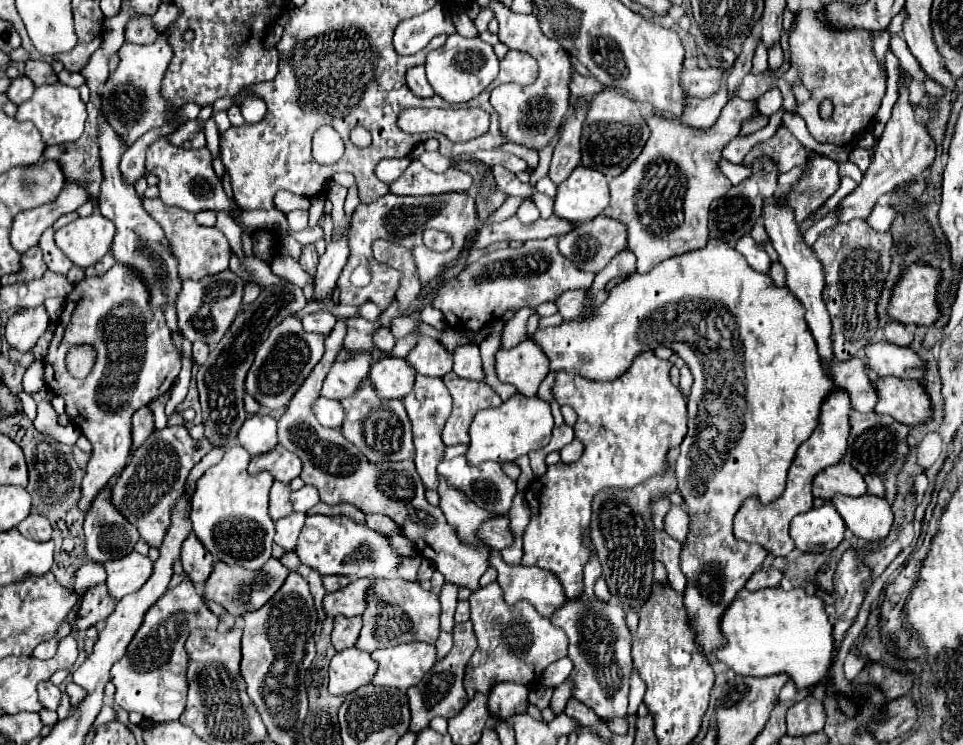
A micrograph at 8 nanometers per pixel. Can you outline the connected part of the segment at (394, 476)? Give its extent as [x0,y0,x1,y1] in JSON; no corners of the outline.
[278,318,490,590]

